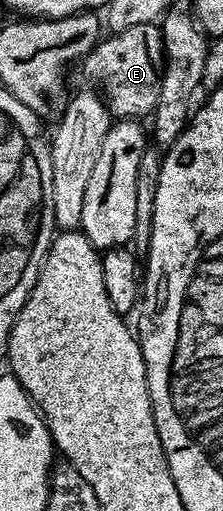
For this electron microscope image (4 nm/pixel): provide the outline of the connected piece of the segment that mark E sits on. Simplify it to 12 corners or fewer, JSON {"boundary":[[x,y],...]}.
{"boundary":[[156,24],[98,41],[85,73],[117,119],[159,99],[165,44]]}

